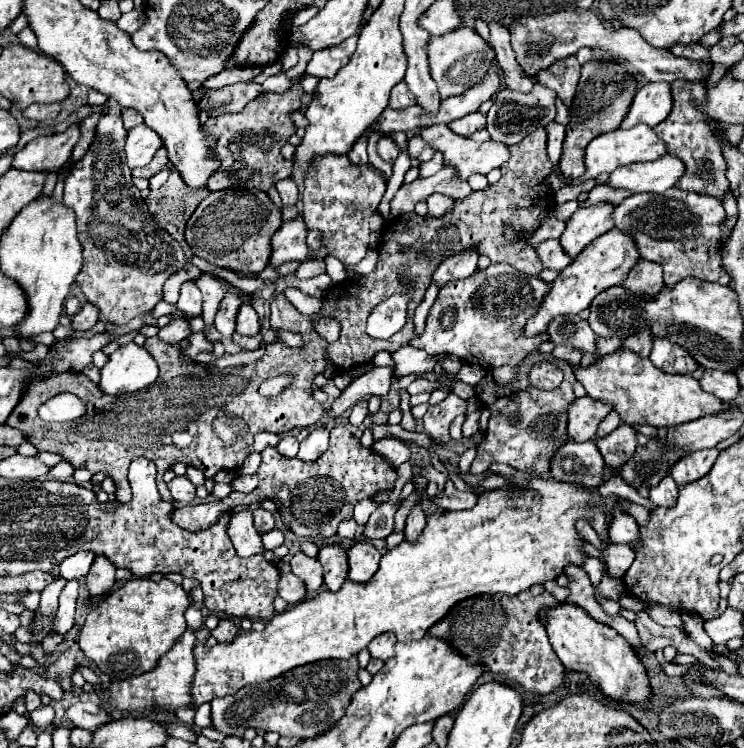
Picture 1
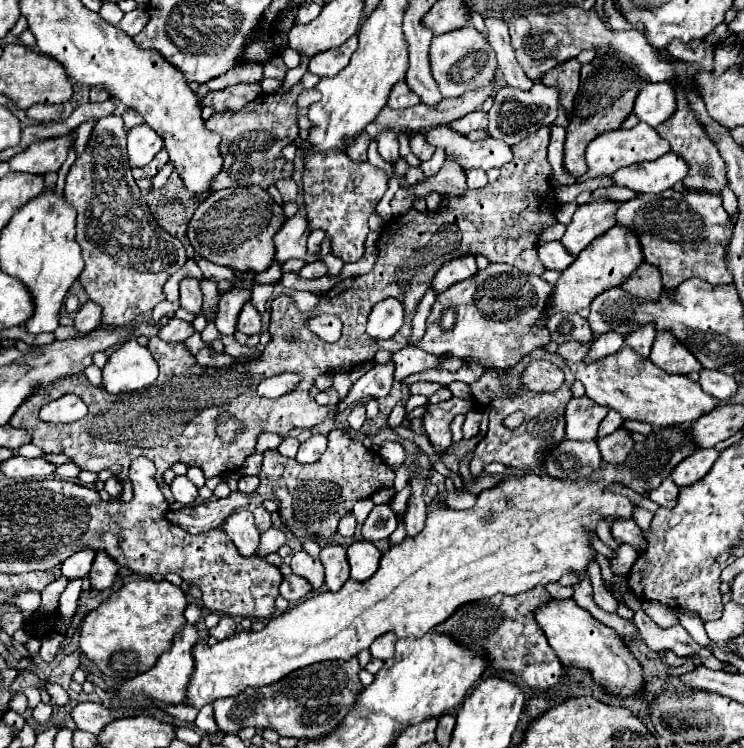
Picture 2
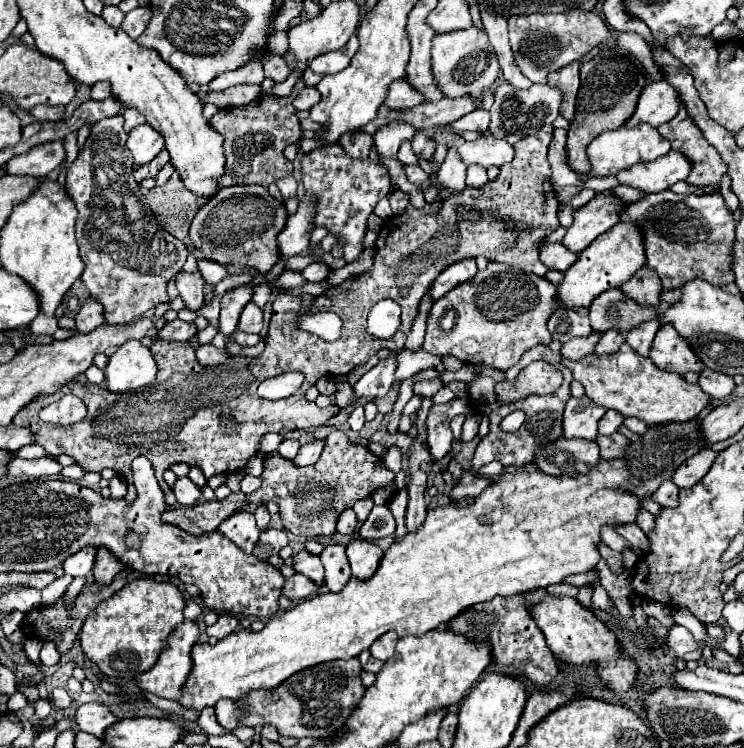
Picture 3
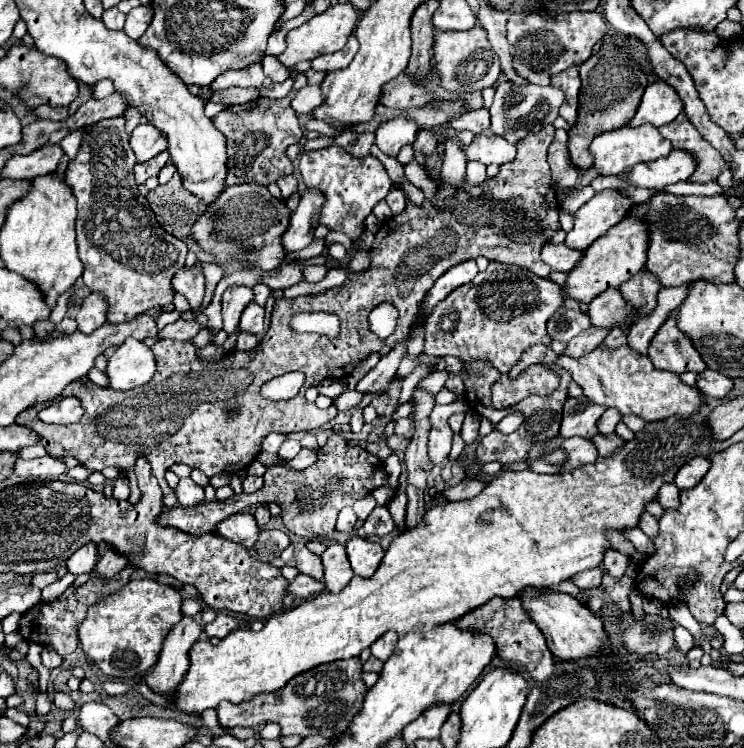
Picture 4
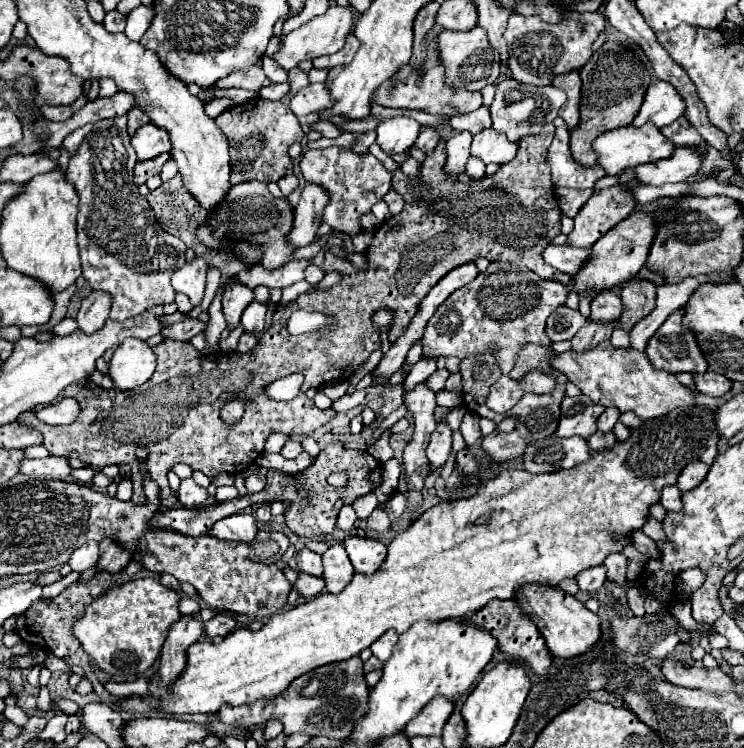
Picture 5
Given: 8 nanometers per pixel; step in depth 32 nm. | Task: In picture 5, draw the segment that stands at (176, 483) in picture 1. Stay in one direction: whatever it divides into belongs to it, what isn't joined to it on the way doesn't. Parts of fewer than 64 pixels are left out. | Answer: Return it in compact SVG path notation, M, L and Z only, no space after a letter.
M188 478L188 480L182 480L182 484L180 484L178 500L186 508L200 508L208 500L208 490L206 488L200 488L192 478Z

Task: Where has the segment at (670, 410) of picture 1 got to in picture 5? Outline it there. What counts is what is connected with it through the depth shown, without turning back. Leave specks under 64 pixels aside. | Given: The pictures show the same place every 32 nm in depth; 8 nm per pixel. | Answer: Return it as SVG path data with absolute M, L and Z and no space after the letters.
M610 342L598 344L596 348L582 354L574 354L572 350L562 354L554 352L554 358L550 358L548 364L552 370L562 372L580 388L584 396L588 396L596 404L616 406L620 412L634 412L642 420L664 416L674 408L686 410L694 404L692 390L684 388L674 374L656 370L644 352L620 350Z

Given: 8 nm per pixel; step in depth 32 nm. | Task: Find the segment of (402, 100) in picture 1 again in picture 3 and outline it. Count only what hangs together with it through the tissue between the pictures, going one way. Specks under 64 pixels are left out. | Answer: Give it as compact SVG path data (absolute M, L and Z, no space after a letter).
M406 78L394 80L388 86L388 96L384 100L384 104L388 108L412 108L418 104L424 104L424 94L418 92L416 88L412 88L412 84L408 84Z

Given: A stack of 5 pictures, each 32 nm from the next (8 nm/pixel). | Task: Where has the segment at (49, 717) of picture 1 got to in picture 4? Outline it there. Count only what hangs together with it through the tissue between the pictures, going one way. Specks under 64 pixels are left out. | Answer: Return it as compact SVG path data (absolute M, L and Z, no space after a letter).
M40 692L36 700L36 714L46 716L50 710L52 710L52 698L48 696L48 692Z

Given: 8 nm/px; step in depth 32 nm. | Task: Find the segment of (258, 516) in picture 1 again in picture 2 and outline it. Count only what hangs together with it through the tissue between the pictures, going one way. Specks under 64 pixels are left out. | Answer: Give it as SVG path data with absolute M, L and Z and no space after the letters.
M264 506L254 508L254 518L256 518L256 526L258 526L258 530L260 530L260 532L266 532L266 530L272 526L270 512L268 512Z

